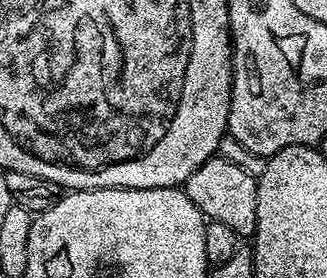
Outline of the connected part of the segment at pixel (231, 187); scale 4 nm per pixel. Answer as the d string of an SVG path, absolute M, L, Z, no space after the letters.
M220 153L203 161L203 165L199 165L199 169L195 169L195 173L191 173L189 180L183 184L183 190L206 220L235 229L238 237L252 236L257 228L257 180L247 173L247 169L239 169L235 161L227 161Z

